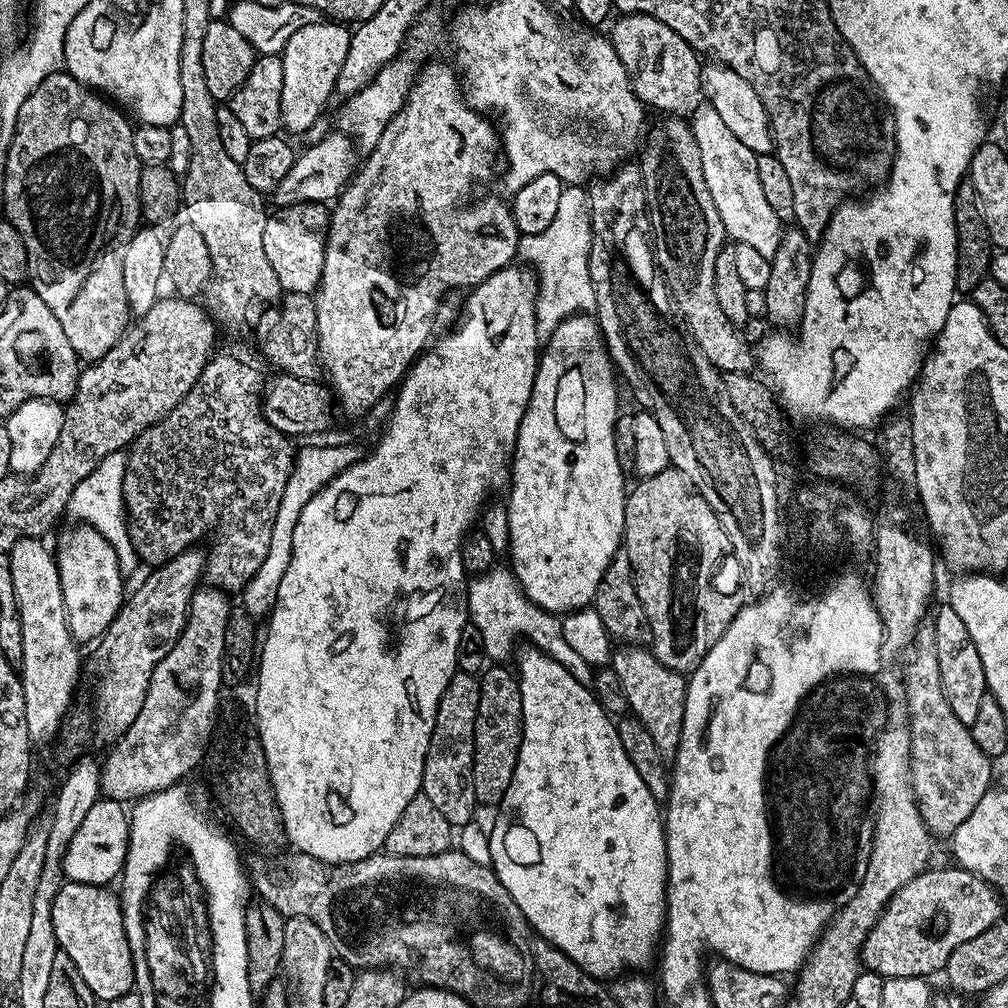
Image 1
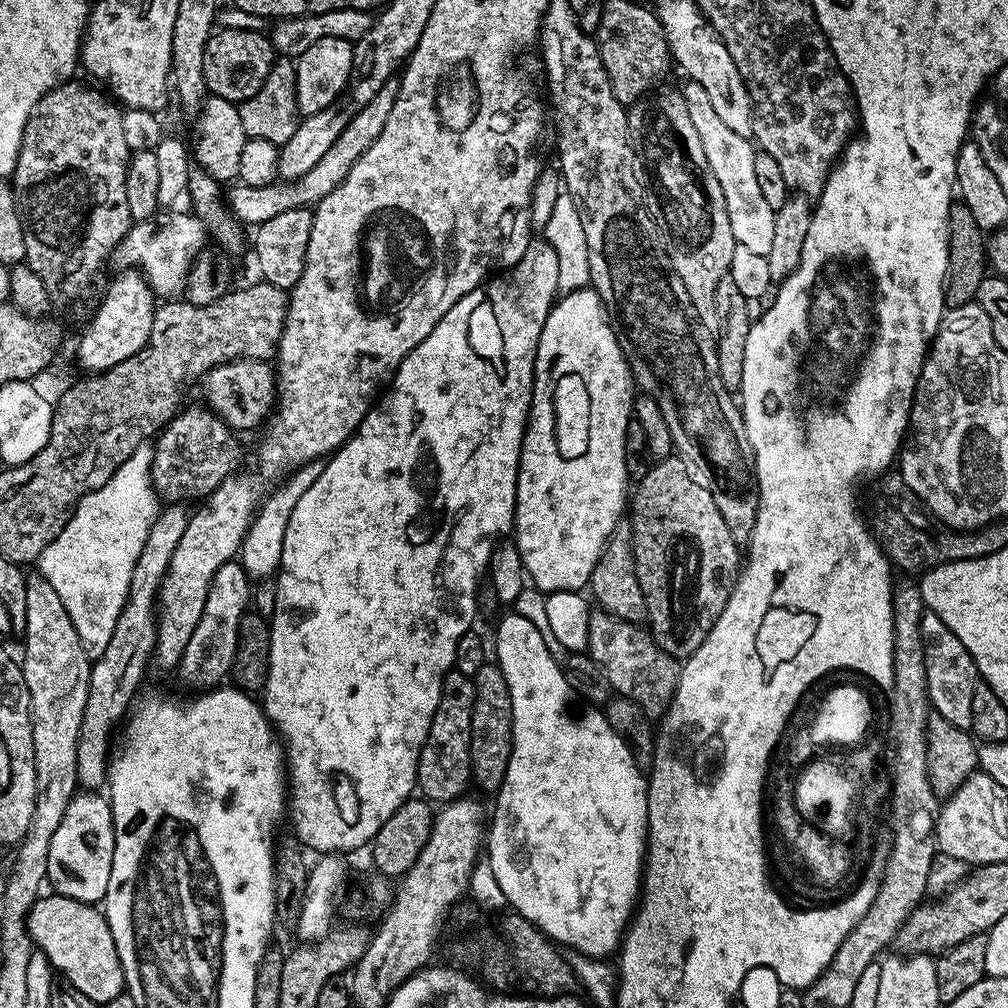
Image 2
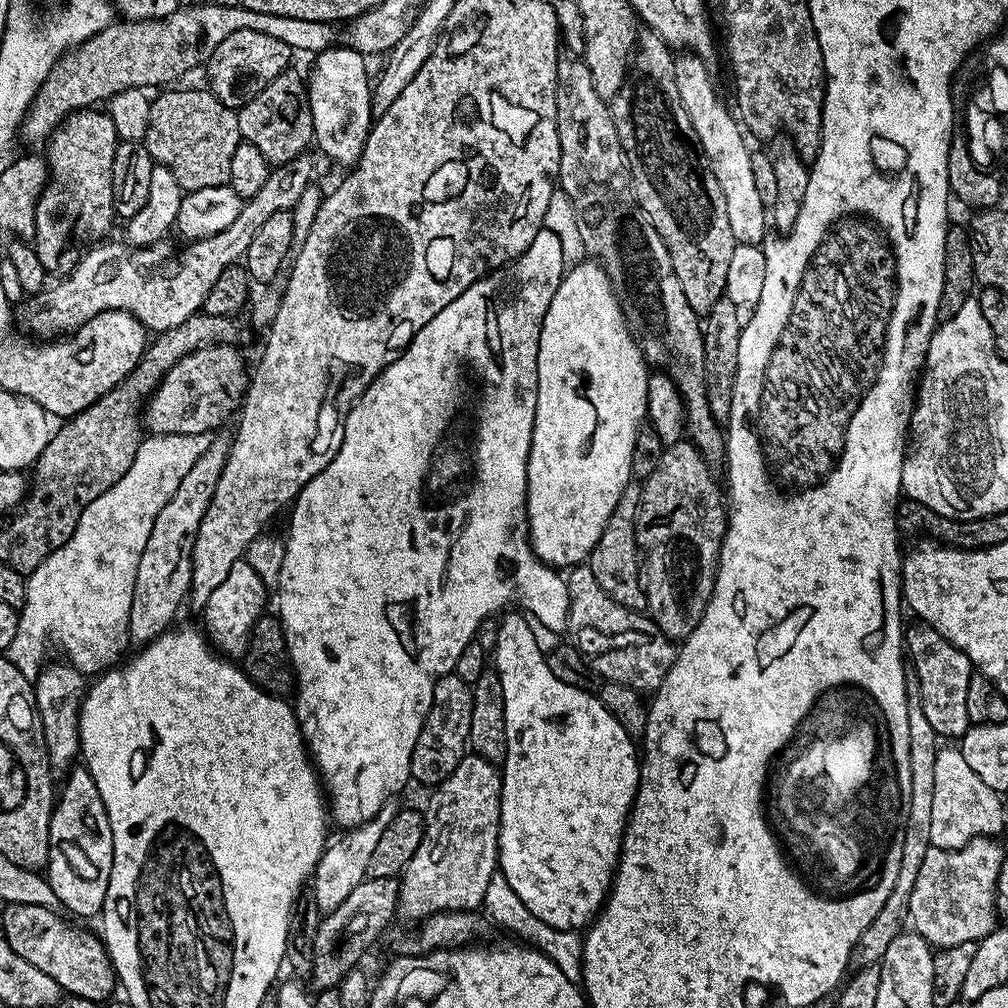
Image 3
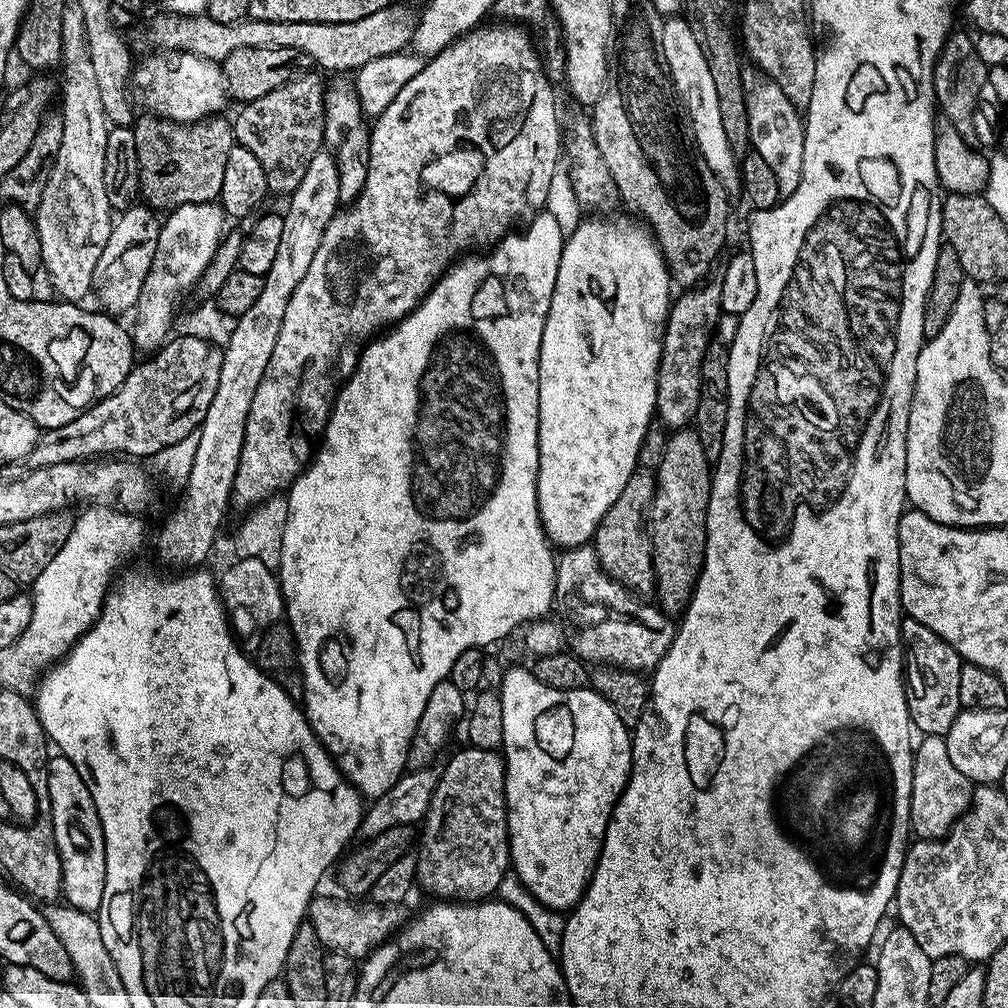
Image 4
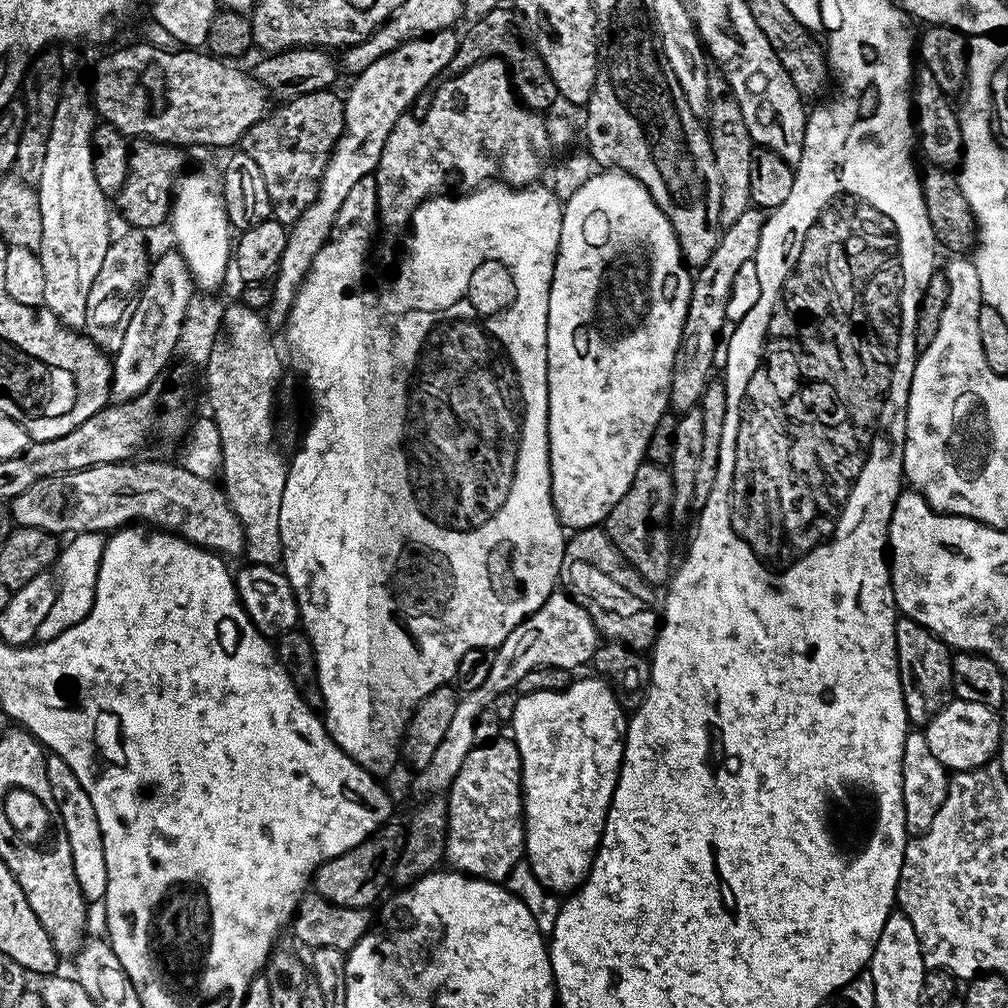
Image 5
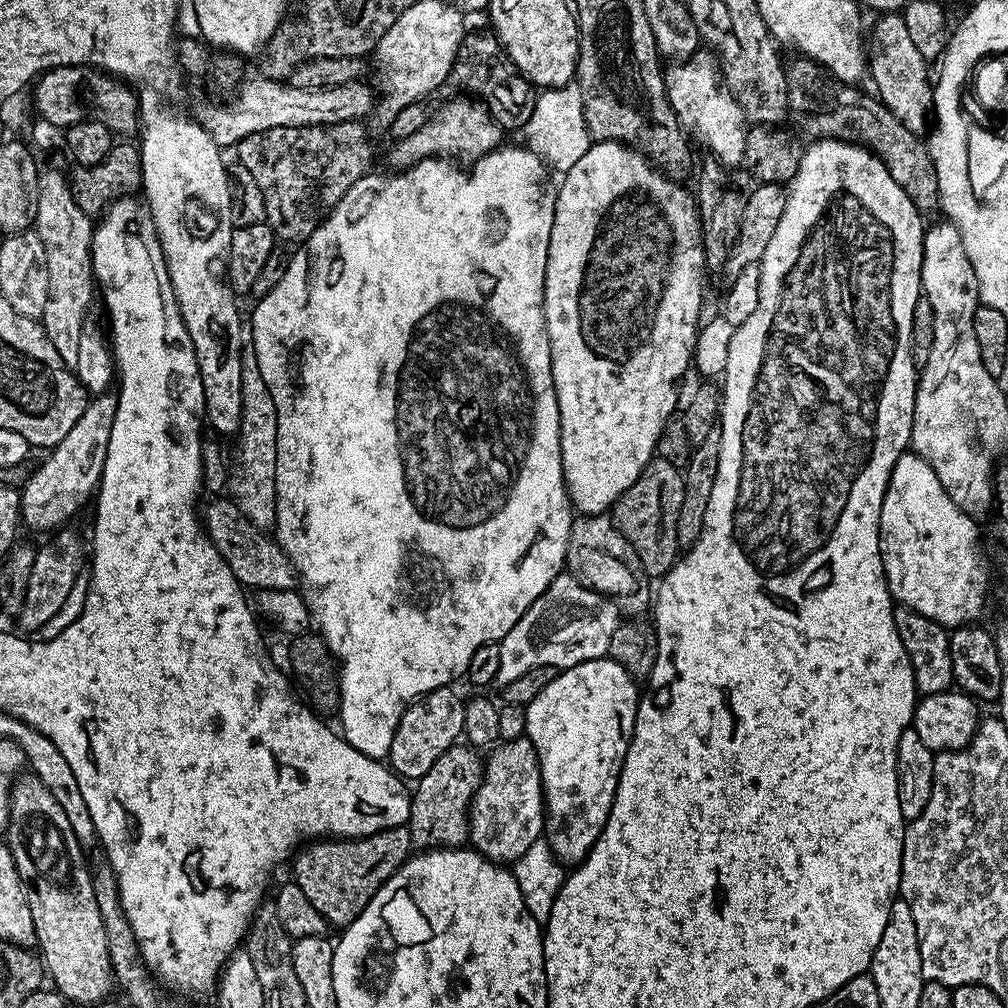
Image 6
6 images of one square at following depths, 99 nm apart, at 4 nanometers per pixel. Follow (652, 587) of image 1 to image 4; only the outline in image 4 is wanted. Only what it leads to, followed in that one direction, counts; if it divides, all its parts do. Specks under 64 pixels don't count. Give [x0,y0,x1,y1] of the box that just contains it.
[650,427,714,618]

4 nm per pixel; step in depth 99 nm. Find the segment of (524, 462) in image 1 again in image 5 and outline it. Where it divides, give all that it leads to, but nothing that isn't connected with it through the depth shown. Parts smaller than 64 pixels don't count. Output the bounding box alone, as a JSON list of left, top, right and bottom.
[546,170,694,530]

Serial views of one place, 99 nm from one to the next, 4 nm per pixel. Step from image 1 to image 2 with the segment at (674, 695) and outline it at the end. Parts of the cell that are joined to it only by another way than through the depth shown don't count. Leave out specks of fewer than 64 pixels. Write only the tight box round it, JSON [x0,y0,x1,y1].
[586,610,681,718]

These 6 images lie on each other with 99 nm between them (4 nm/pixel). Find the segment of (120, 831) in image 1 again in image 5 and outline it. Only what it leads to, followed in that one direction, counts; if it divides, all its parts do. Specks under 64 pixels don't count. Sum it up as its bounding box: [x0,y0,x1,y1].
[46,755,106,902]

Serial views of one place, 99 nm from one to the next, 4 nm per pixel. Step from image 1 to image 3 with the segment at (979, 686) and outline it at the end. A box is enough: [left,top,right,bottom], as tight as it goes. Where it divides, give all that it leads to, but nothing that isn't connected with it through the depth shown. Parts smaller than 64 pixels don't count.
[902,622,974,737]

